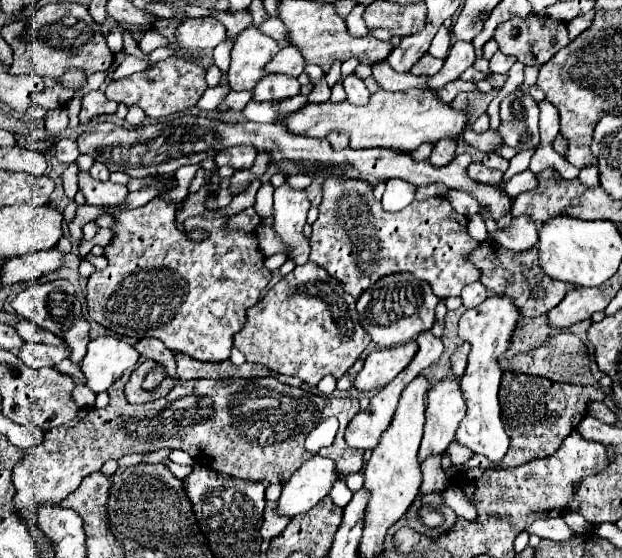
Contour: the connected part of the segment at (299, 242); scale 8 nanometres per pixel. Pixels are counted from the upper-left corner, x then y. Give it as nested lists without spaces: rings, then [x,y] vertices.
[[[285,184],[273,194],[273,232],[287,244],[287,258],[295,264],[309,260],[309,240],[303,236],[309,202],[301,190],[291,190]]]

